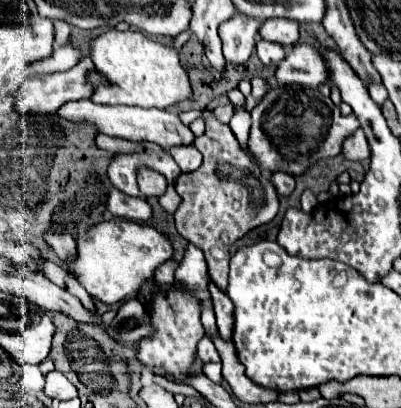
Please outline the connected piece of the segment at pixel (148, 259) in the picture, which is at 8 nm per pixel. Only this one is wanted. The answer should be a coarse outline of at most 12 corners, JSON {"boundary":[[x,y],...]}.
{"boundary":[[116,217],[78,237],[66,271],[92,299],[134,295],[174,249]]}

